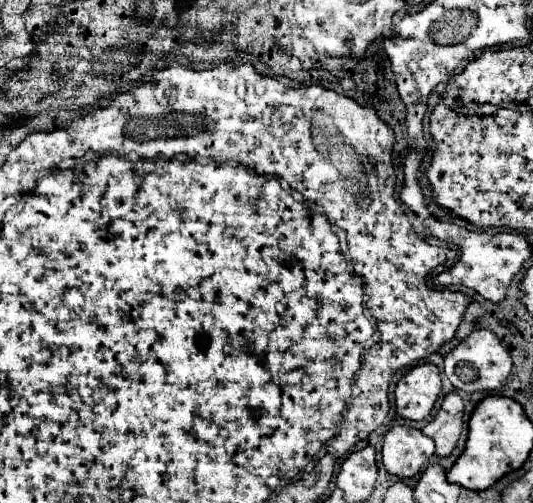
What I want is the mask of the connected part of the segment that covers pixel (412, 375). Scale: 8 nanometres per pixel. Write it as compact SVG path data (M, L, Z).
M420 363L410 369L396 385L396 413L410 421L422 421L430 415L442 391L440 371L432 363Z

